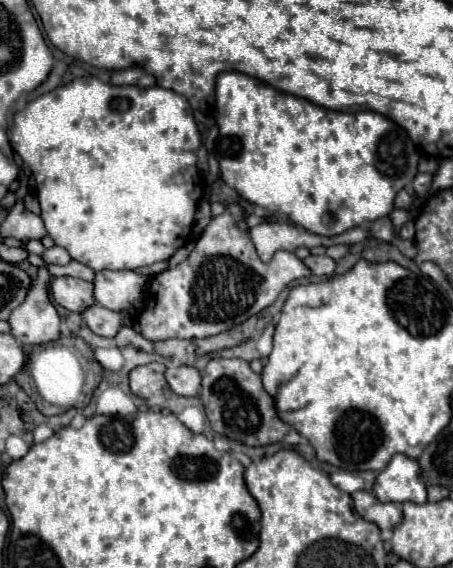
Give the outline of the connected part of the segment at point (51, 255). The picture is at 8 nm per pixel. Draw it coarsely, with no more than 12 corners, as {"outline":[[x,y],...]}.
{"outline":[[60,246],[44,252],[46,264],[66,266],[72,258]]}

